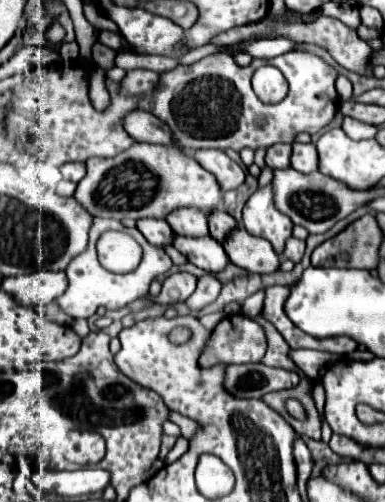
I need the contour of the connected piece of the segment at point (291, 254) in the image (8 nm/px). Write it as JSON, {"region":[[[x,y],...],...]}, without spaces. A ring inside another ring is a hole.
{"region":[[[291,236],[291,238],[285,242],[283,256],[285,256],[285,258],[289,258],[289,260],[293,260],[295,264],[301,260],[303,252],[305,252],[305,242],[303,242],[303,240],[299,240],[299,238],[293,238],[293,236]]]}

